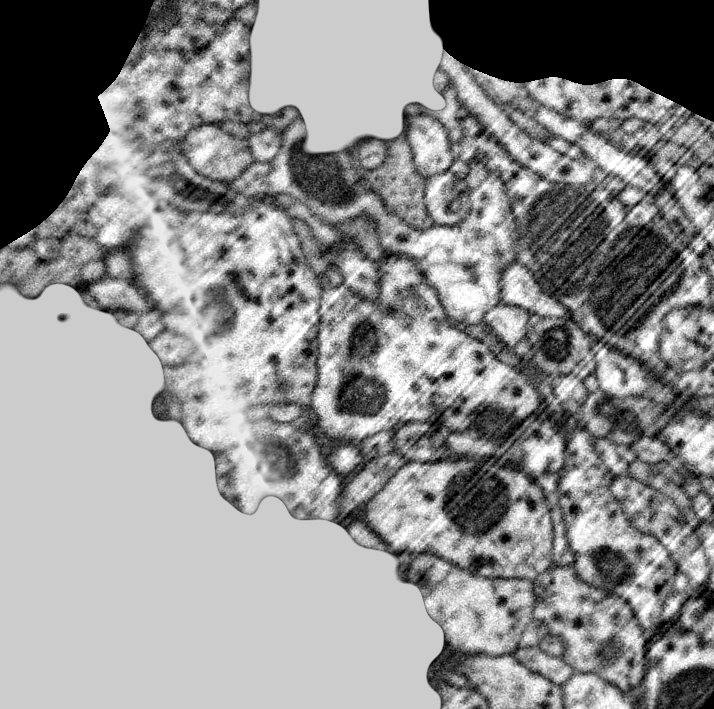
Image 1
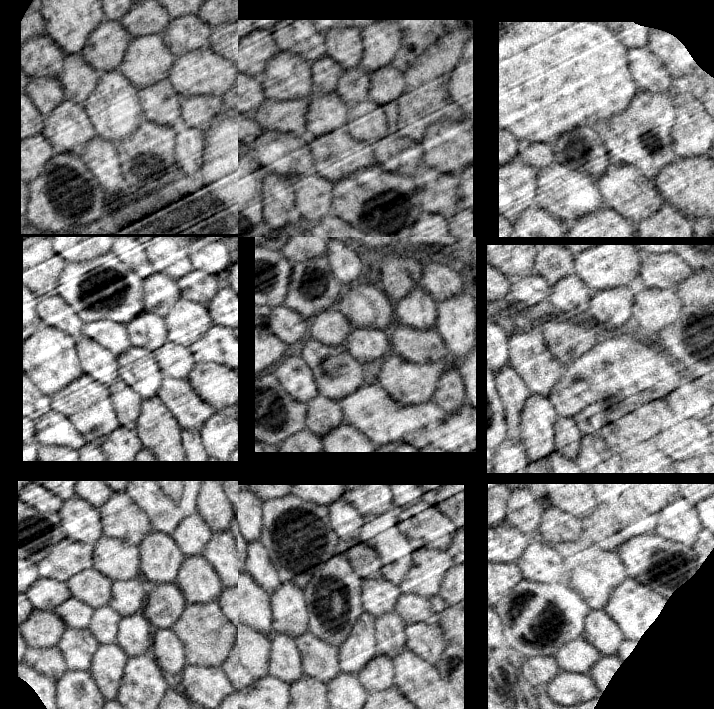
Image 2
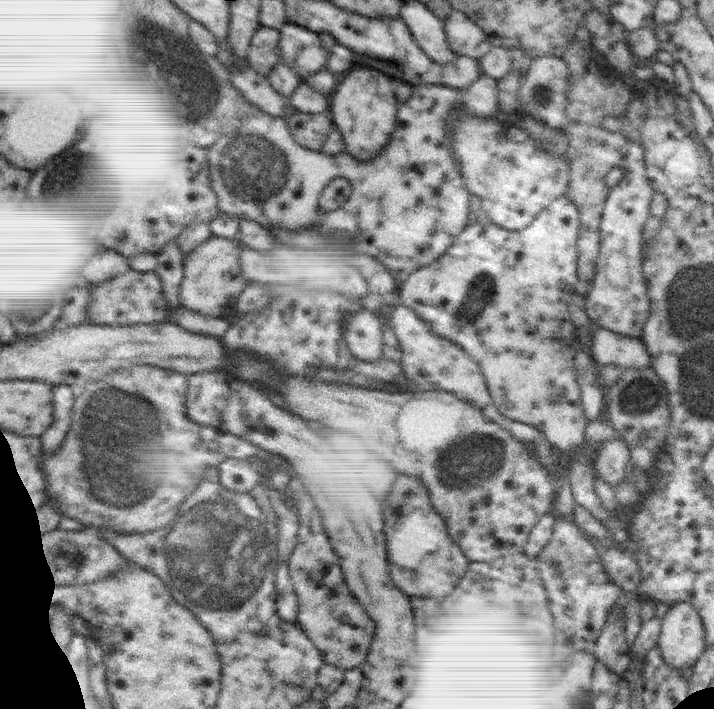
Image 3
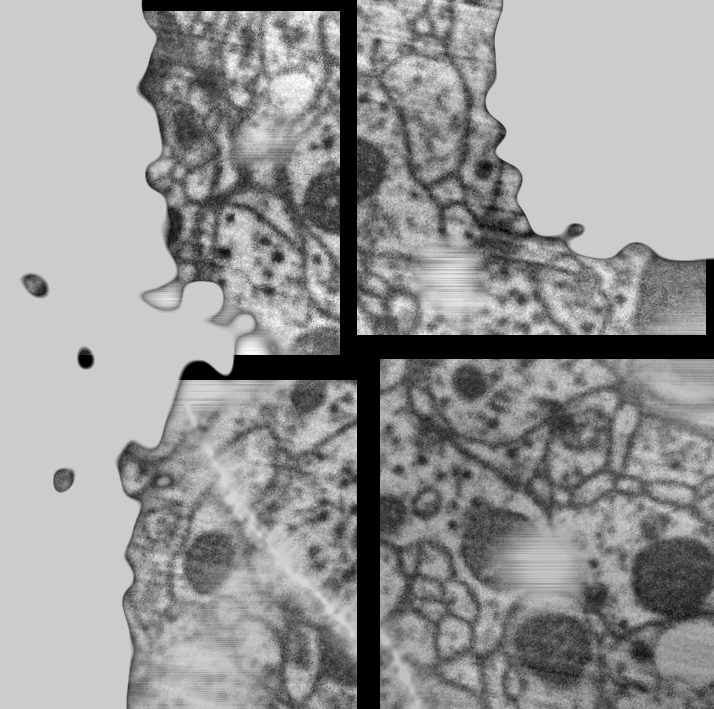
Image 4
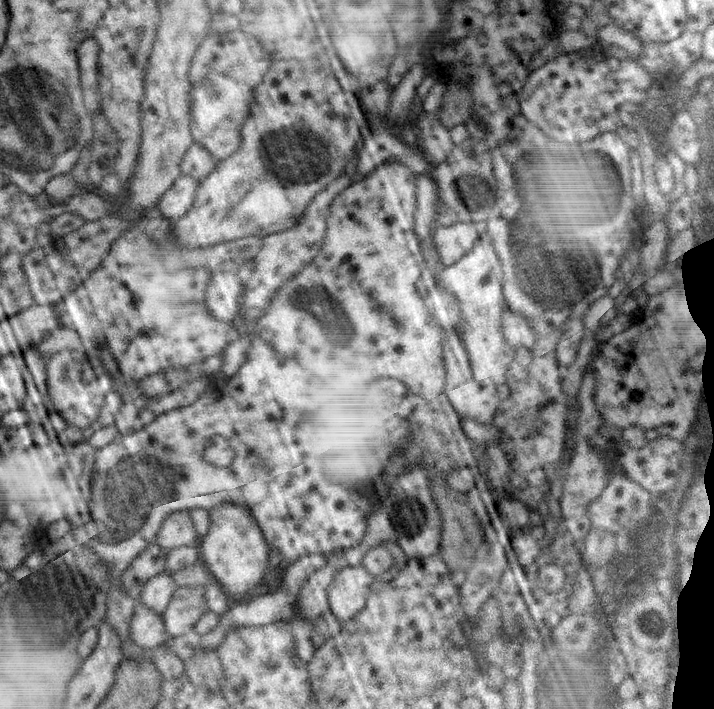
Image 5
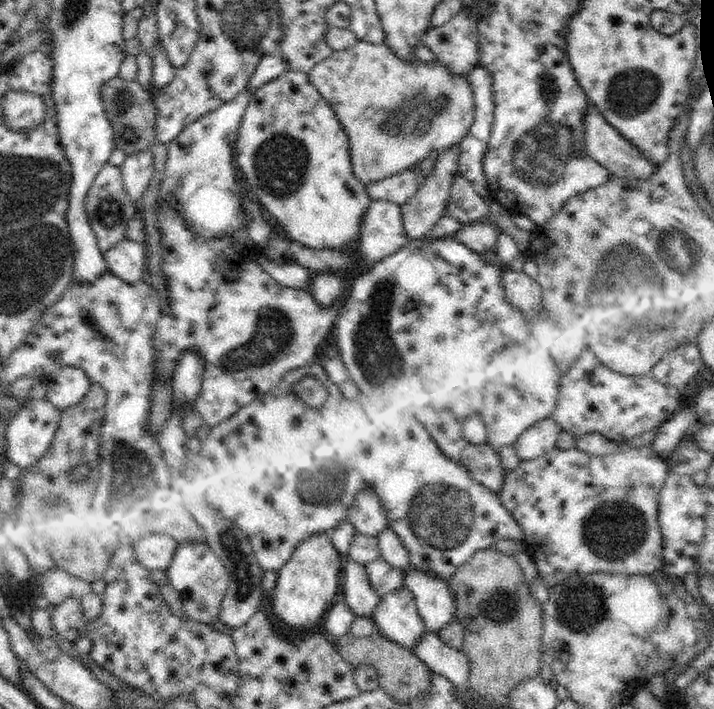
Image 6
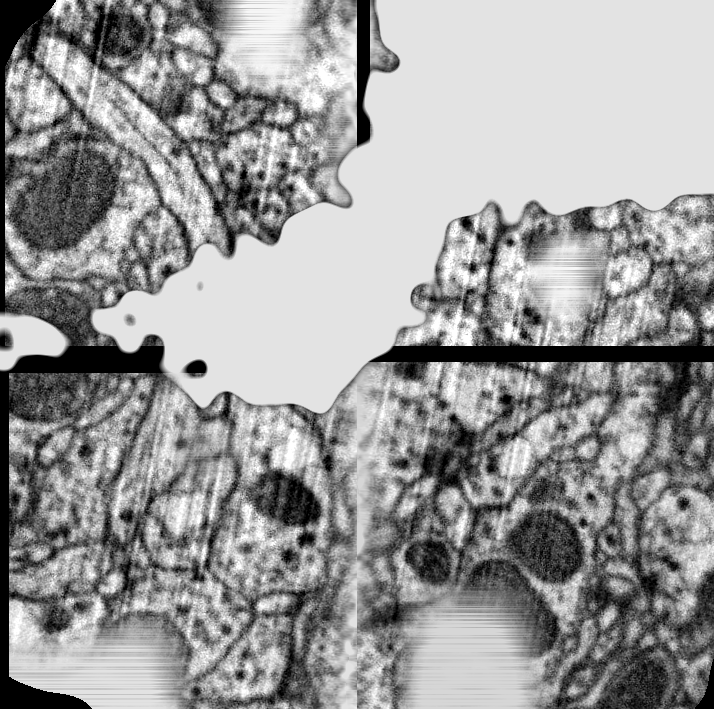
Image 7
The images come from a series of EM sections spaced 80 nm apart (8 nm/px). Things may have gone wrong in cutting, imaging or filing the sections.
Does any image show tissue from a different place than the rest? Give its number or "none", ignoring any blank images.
2

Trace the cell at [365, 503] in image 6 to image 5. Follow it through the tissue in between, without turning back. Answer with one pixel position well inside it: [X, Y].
[176, 531]

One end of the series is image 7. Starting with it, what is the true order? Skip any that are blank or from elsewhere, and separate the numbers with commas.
7, 3, 5, 4, 1, 6

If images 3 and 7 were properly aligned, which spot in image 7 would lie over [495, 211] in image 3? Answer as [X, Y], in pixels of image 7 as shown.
[493, 311]

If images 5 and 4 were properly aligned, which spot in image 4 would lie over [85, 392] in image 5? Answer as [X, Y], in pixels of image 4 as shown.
[566, 455]

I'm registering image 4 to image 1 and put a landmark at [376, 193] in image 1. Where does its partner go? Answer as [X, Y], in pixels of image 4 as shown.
[194, 494]

